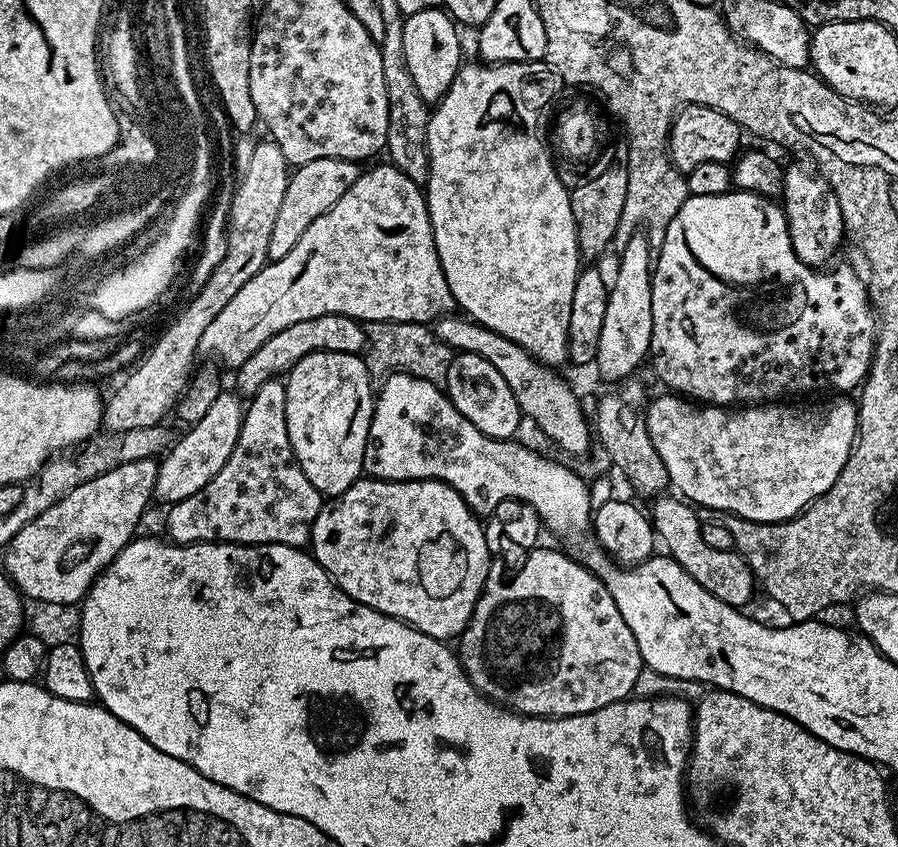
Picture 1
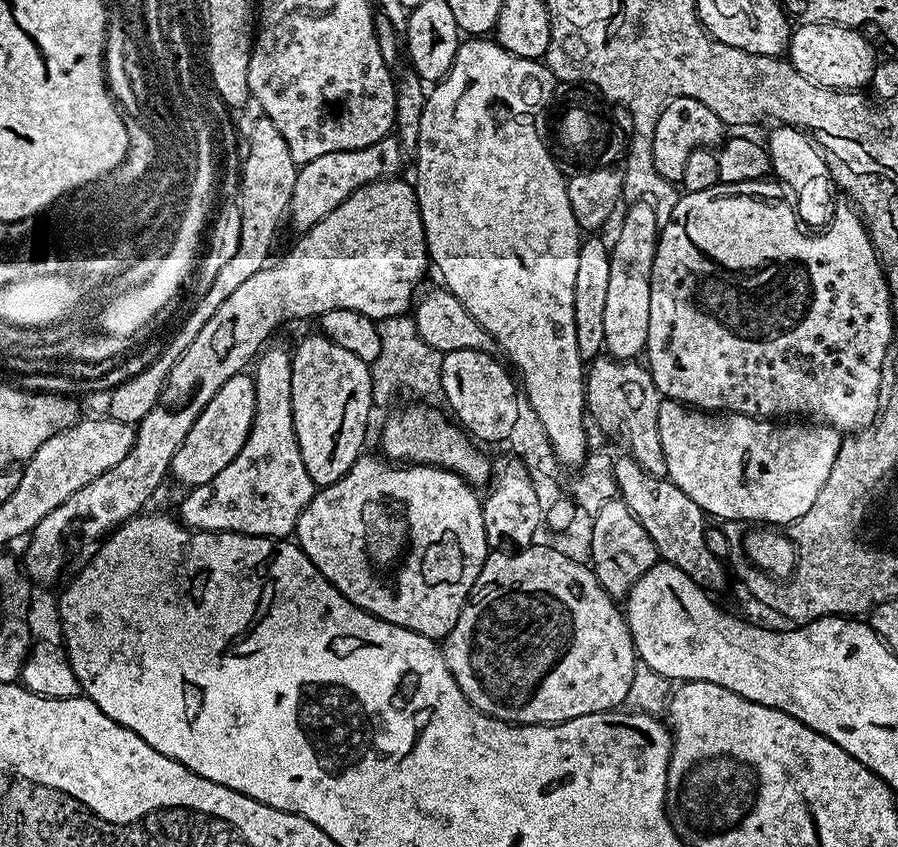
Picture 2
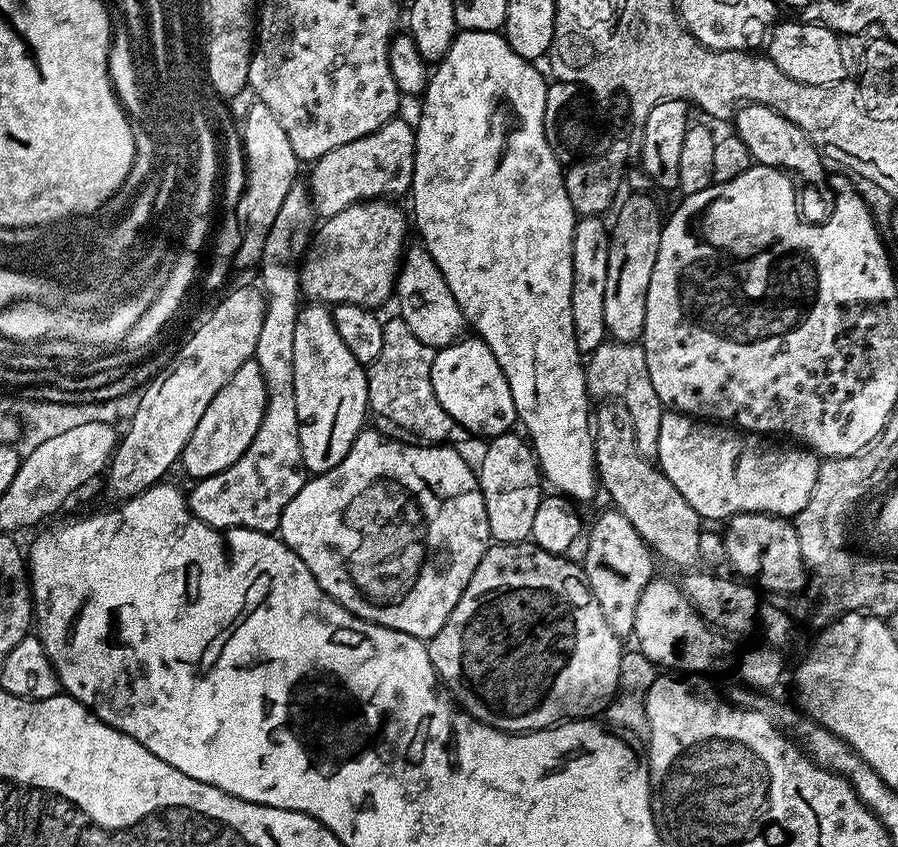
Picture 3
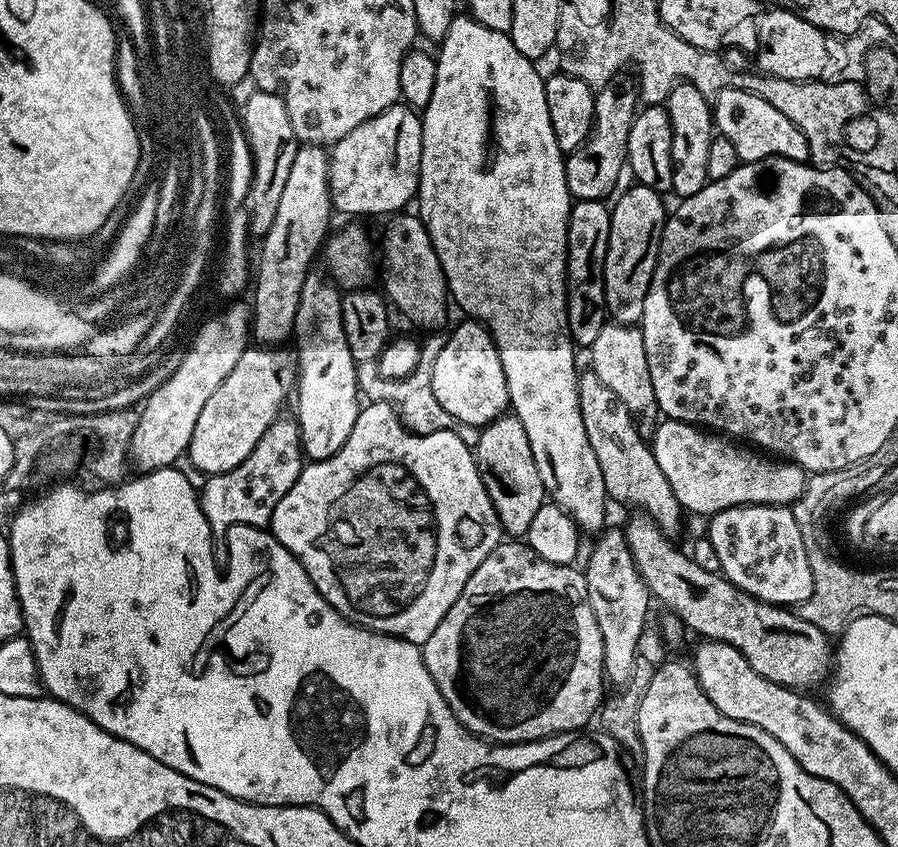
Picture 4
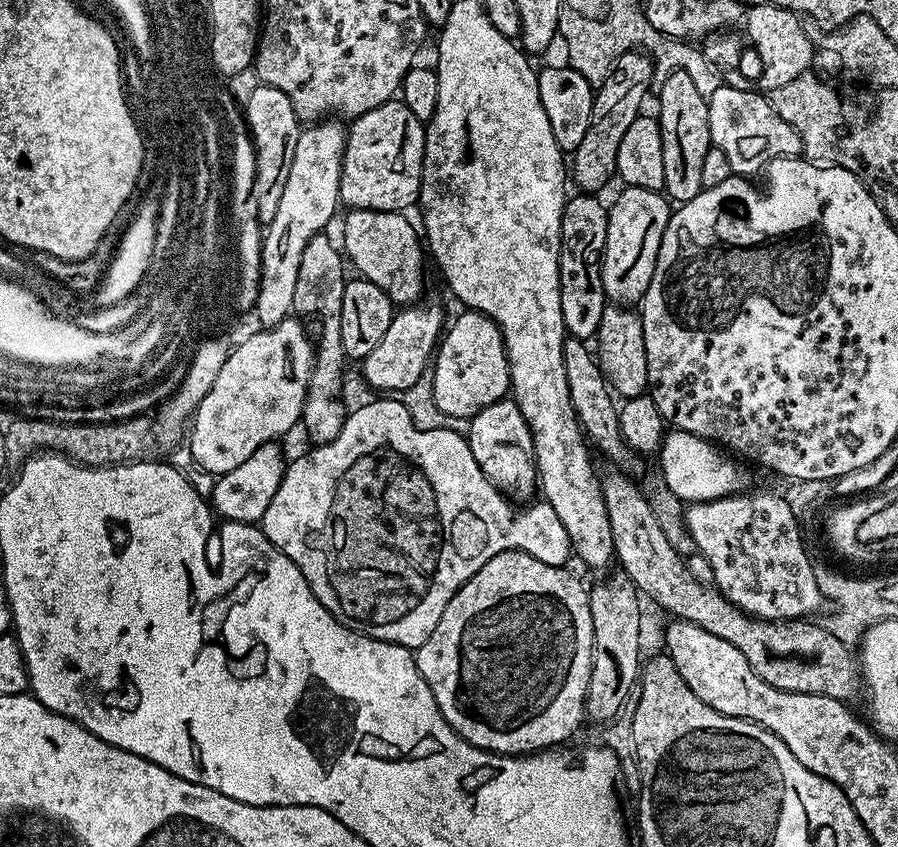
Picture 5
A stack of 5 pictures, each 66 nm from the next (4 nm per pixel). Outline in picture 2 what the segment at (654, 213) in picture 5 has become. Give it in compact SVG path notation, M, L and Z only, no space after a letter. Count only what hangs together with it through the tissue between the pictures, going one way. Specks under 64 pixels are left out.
M644 201L627 207L616 241L610 244L610 286L606 293L604 346L614 360L635 361L648 347L650 330L650 278L656 257L658 227L654 210Z

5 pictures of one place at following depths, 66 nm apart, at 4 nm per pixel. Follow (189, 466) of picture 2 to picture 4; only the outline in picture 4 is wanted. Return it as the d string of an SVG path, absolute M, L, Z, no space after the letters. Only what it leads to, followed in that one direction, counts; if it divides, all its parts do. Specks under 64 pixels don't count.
M272 346L248 347L242 354L242 358L238 358L234 370L226 374L222 386L218 386L218 390L214 390L214 395L206 401L206 407L194 426L194 434L190 438L186 453L187 459L199 472L216 476L220 472L234 470L234 466L242 463L246 454L250 454L250 450L258 446L258 438L262 438L262 434L266 434L266 430L283 413L280 411L283 410L287 400L289 403L290 389L295 385L298 369L295 355L291 351L280 351L284 350L277 350Z

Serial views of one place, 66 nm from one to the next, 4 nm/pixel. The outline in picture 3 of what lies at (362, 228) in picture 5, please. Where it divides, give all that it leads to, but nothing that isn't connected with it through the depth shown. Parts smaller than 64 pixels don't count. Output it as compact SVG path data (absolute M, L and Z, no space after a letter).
M421 245L407 247L401 259L400 271L396 276L396 287L394 289L396 303L400 308L399 317L404 320L410 328L410 332L414 334L418 342L422 342L425 348L429 350L439 350L448 345L455 344L461 339L467 331L467 320L458 306L457 299L450 292L450 288L446 285L446 280L442 278L442 272L438 269L437 263L430 258L430 254Z

